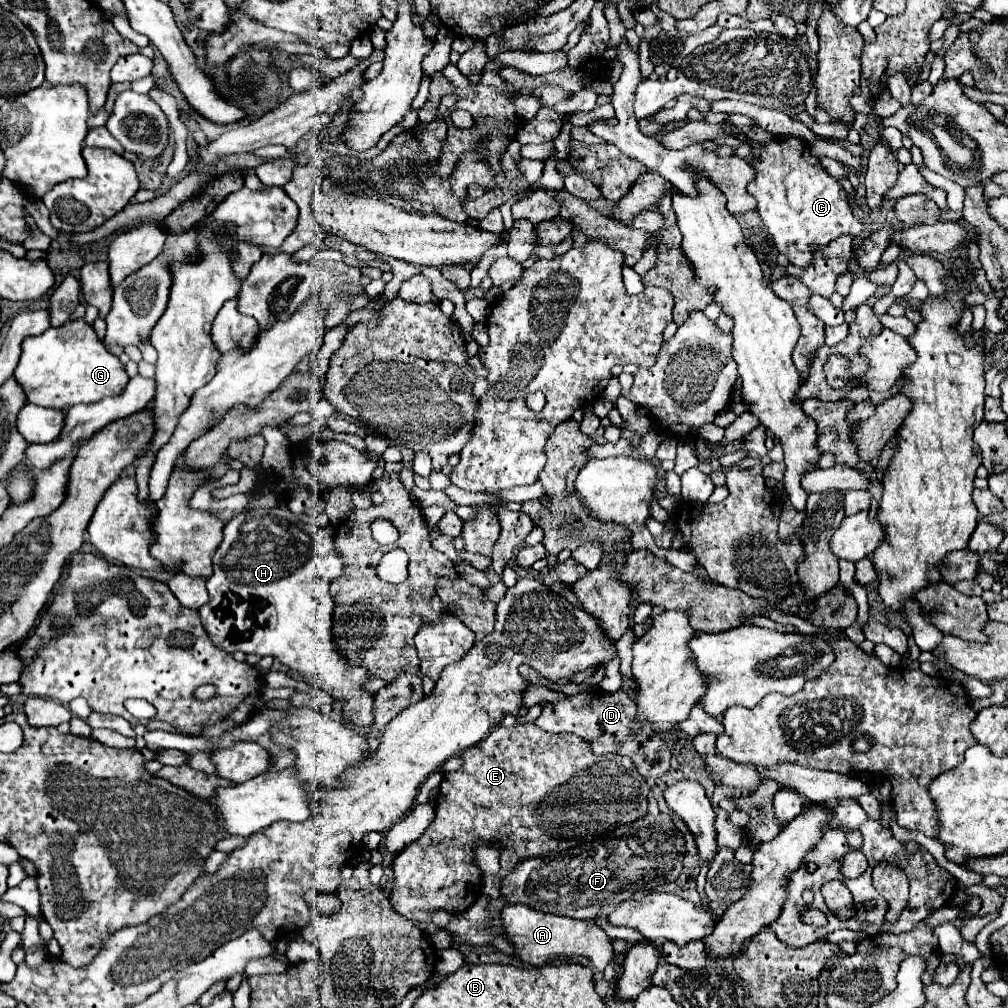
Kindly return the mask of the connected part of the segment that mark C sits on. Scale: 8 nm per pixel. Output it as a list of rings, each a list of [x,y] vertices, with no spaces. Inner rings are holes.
[[[773,140],[765,144],[763,150],[753,150],[753,156],[759,160],[751,162],[757,168],[757,176],[747,186],[747,192],[757,200],[757,212],[773,236],[777,250],[785,254],[793,266],[811,266],[815,250],[841,234],[859,236],[865,230],[865,226],[853,218],[845,190],[825,172],[819,158],[811,154],[809,144],[803,140]]]

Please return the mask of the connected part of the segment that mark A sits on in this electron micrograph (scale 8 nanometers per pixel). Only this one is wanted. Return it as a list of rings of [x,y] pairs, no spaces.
[[[523,904],[505,906],[501,918],[507,932],[507,940],[513,942],[515,954],[527,964],[545,966],[545,964],[561,962],[567,958],[585,956],[599,972],[603,972],[605,966],[615,958],[613,938],[607,936],[607,932],[593,920],[575,920],[567,916],[543,914]]]

